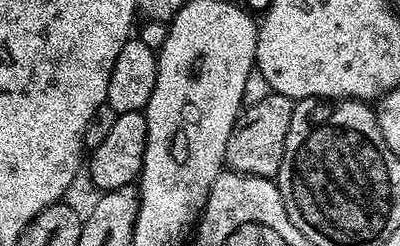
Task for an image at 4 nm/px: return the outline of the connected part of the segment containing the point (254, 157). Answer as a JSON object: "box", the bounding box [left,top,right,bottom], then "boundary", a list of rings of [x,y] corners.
{"box":[225,92,296,179],"boundary":[[[274,92],[263,96],[257,103],[250,103],[235,121],[233,132],[229,132],[229,144],[225,144],[226,165],[238,174],[274,179],[285,156],[285,136],[289,132],[295,103],[296,99]]]}

